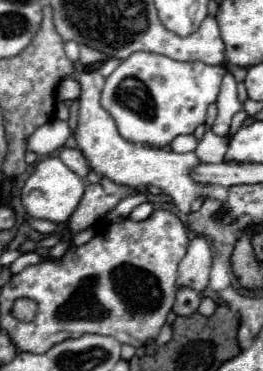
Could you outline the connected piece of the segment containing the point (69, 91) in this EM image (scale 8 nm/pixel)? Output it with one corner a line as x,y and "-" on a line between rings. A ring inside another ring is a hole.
65,78
59,86
57,86
57,102
65,102
65,100
77,100
77,96
81,94
81,84
75,78

